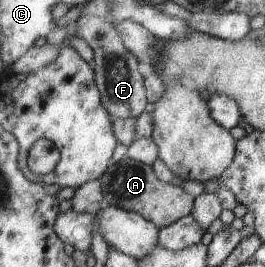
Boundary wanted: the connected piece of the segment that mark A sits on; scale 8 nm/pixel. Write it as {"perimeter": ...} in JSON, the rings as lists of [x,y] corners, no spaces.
{"perimeter":[[[126,156],[112,164],[100,180],[107,205],[140,213],[142,217],[156,223],[160,228],[169,227],[182,217],[191,215],[196,202],[196,198],[174,182],[160,181],[150,165]]]}

